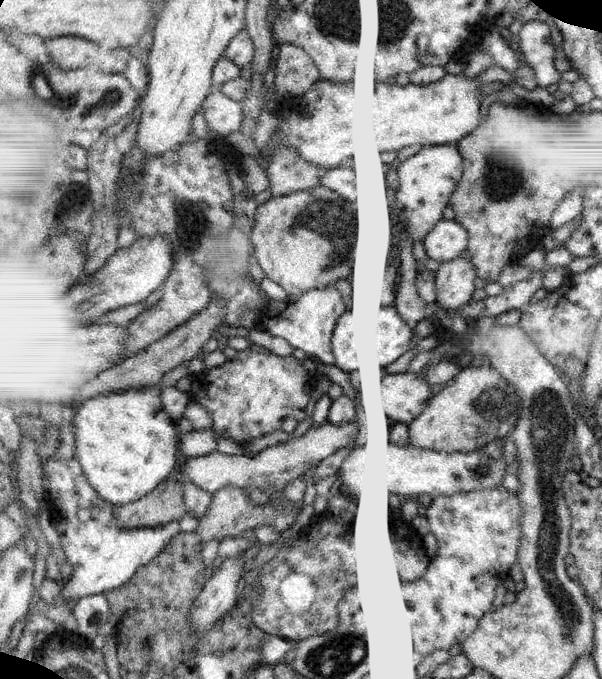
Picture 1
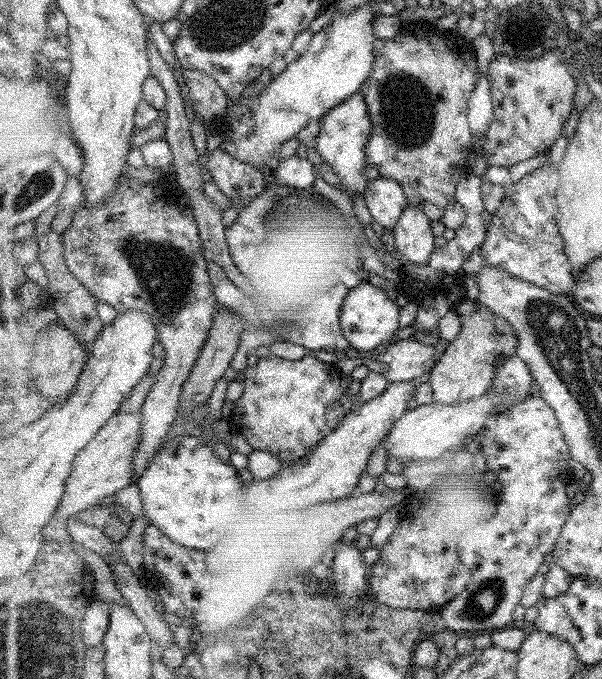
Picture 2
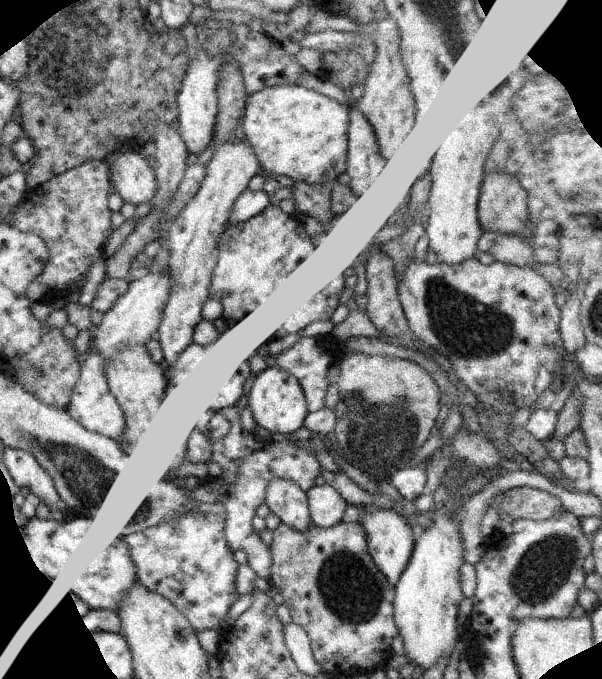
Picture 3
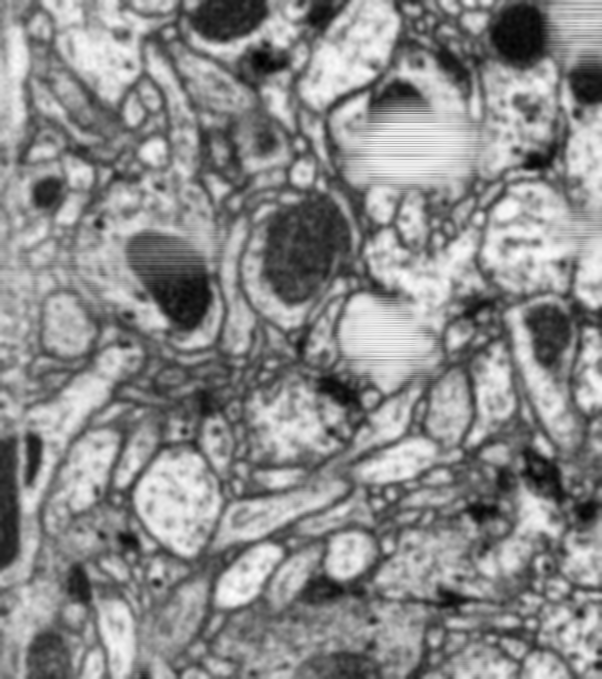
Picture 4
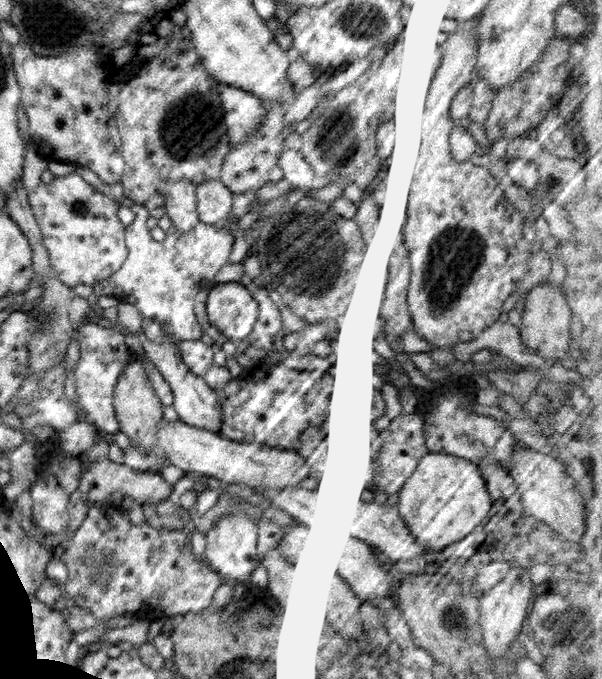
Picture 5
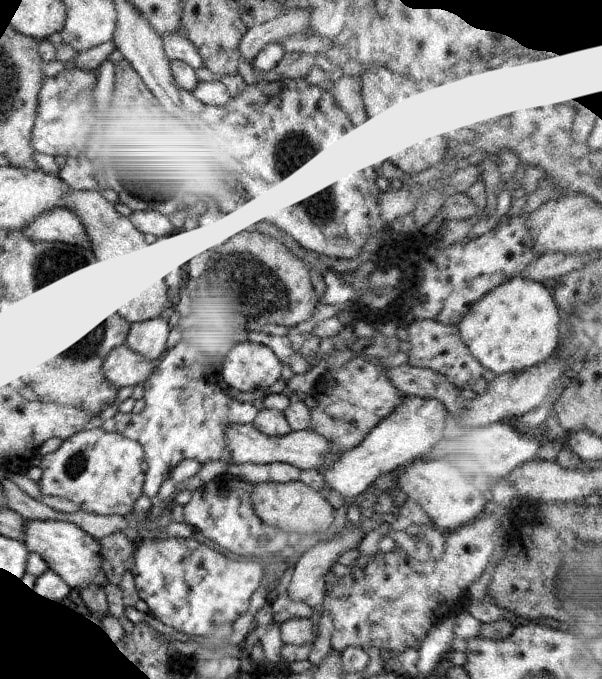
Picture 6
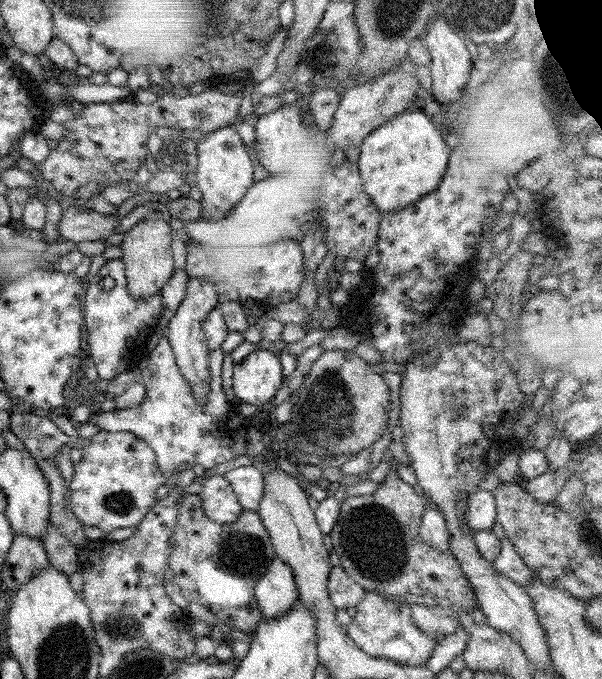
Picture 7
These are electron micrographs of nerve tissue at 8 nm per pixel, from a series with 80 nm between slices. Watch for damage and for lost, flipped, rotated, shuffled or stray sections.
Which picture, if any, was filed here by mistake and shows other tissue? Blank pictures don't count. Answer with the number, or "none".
none

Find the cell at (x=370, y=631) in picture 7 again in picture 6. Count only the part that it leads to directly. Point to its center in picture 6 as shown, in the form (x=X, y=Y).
(x=64, y=122)

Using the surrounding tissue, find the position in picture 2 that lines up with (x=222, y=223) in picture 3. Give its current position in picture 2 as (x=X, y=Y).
(x=299, y=465)

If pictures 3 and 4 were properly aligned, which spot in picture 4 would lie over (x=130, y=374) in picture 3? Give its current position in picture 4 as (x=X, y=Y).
(x=452, y=404)

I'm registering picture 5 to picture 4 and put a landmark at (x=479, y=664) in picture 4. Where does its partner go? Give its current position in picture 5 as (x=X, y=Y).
(x=123, y=678)

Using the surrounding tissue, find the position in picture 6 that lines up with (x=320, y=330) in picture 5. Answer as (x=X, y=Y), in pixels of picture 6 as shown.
(x=316, y=316)

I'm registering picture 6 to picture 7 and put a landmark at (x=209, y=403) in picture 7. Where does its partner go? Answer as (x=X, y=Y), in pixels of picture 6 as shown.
(x=204, y=398)

